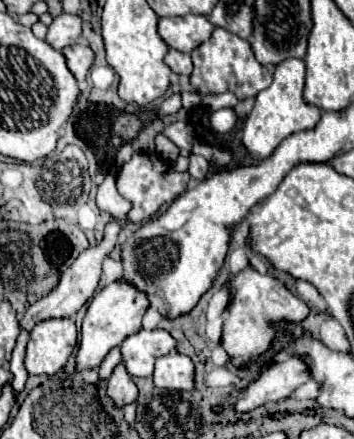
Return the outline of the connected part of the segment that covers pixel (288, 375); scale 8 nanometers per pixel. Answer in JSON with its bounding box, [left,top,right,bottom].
[235,355,311,411]

